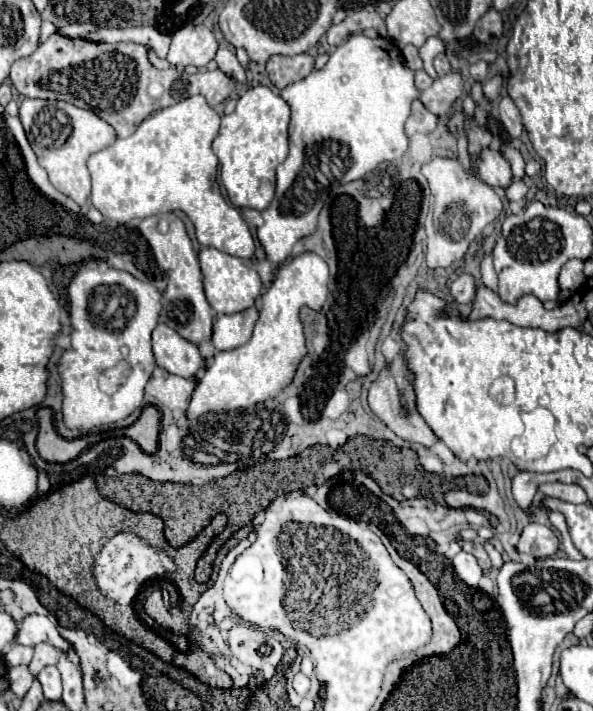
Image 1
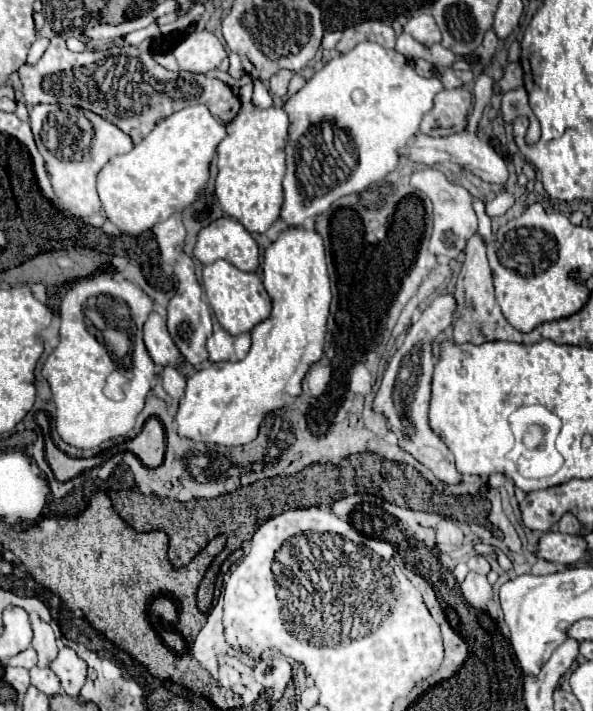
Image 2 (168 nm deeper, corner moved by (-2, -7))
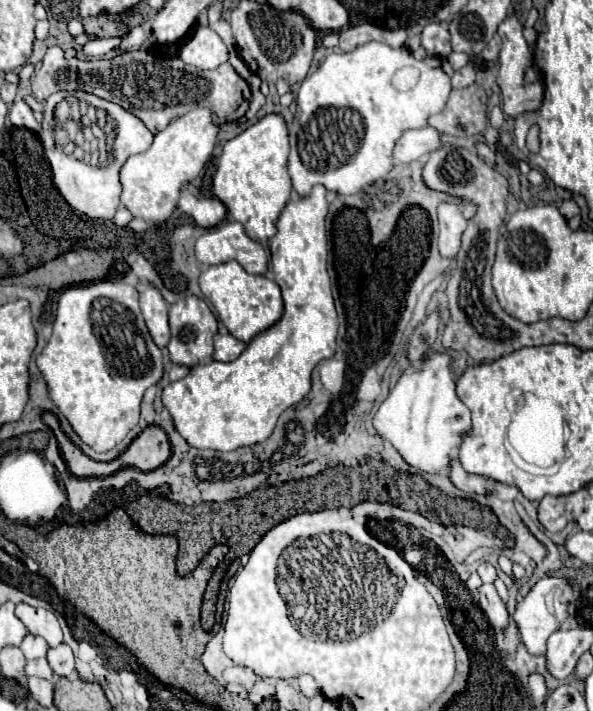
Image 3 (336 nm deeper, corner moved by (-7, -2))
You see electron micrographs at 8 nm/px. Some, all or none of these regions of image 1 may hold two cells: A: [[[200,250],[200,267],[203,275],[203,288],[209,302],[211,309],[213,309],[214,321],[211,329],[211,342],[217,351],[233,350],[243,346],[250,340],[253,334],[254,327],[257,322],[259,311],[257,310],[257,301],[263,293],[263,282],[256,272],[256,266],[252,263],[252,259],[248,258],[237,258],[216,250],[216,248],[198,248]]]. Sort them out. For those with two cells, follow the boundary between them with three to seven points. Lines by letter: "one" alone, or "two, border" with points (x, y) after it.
A: two, border (255, 306), (247, 307), (235, 313), (216, 315)

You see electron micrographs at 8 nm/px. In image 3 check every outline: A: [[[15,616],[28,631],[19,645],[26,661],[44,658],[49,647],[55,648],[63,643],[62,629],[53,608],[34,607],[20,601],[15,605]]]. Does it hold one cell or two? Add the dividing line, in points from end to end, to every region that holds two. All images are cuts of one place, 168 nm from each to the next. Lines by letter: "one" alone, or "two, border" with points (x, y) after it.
A: two, border (28, 630), (30, 633), (40, 635), (49, 646)

